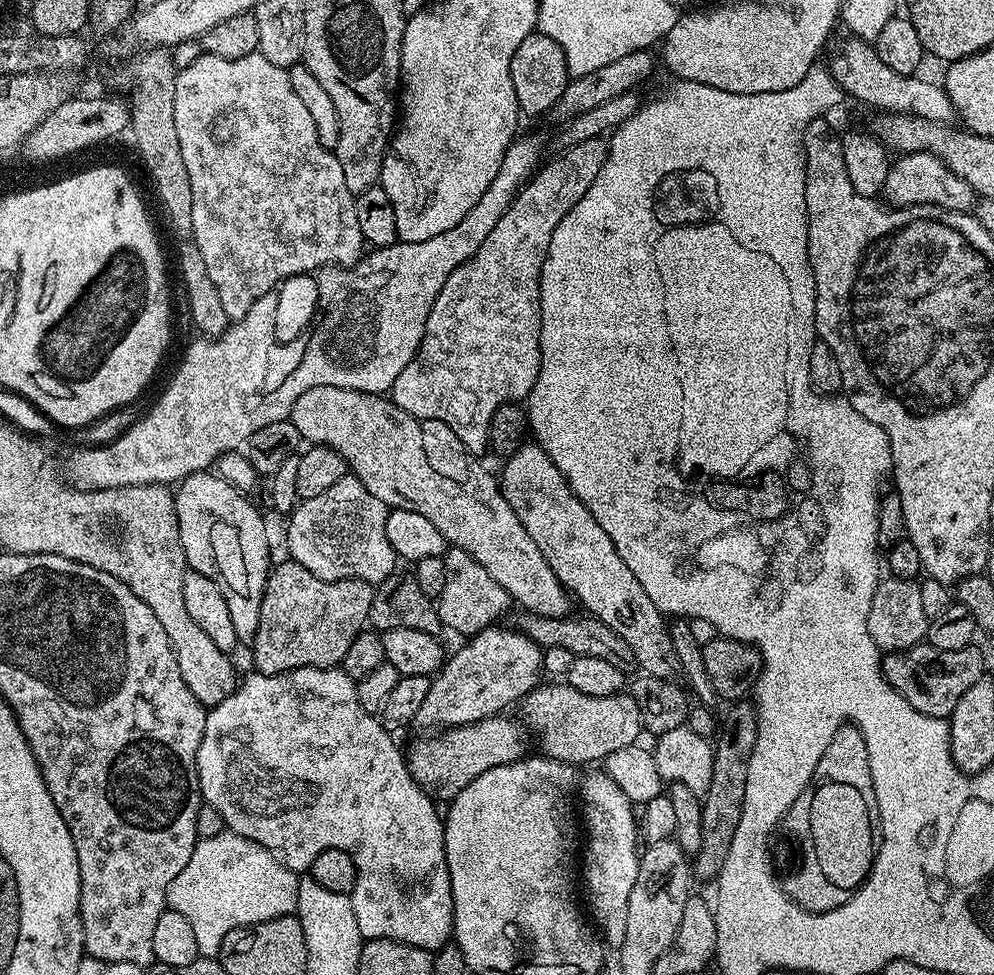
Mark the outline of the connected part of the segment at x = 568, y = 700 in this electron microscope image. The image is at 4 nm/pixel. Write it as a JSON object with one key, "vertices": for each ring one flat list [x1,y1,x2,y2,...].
{"vertices":[[544,682,524,697,518,711,535,743,536,740,540,743,539,751,563,764,581,766,592,764,595,760,603,762,610,754,614,754,614,750,635,744,641,739,639,736,642,736,638,702,634,702,627,691,610,694,606,698,594,698,574,690,574,686,566,682]]}

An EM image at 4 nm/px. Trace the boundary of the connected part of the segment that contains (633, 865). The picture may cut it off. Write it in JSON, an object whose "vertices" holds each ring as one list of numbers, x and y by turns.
{"vertices":[[603,770,590,773,585,780,583,777,578,784,578,800,579,792,584,803,582,824,588,827,588,841,585,844,583,841,582,852,584,848,584,888,588,891,588,904,592,907,591,919,603,943,616,950,626,938,626,906,630,890,634,890,634,878,638,878,641,854,641,849,636,848,638,816,632,801,618,790,618,786,614,786]]}

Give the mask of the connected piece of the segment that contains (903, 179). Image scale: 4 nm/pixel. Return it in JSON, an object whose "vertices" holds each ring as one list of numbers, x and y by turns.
{"vertices":[[906,152,897,155,888,165,882,196,889,205,898,208,933,204,951,212,972,212,978,200,971,186,962,182,962,178,958,178,958,174,954,174,954,170,946,166,946,162,929,152]]}

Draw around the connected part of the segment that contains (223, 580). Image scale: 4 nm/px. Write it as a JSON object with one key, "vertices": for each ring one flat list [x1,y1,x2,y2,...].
{"vertices":[[208,470,195,472,194,474,184,477,183,480,179,481,174,495,176,497,176,513,178,514,178,534,182,538,182,550,188,559,189,569,198,574,206,574,206,578,210,578,210,582,214,582,214,586,218,586,218,590,222,590,222,598,226,598,226,606,230,609,230,618,234,622,234,634,238,634,241,642,252,641,258,634,258,618,262,610,264,587,268,581,268,573,270,571,270,563,268,564,268,528,264,525,263,514,248,501,251,499,249,499,245,493,239,492,233,484,226,482,223,478]]}

